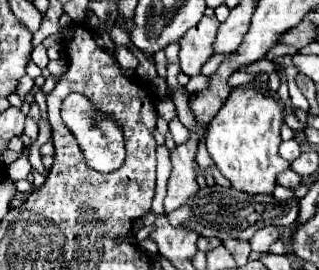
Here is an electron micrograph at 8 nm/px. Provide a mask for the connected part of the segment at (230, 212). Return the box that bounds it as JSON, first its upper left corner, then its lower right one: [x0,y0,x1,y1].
[168,185,300,239]

